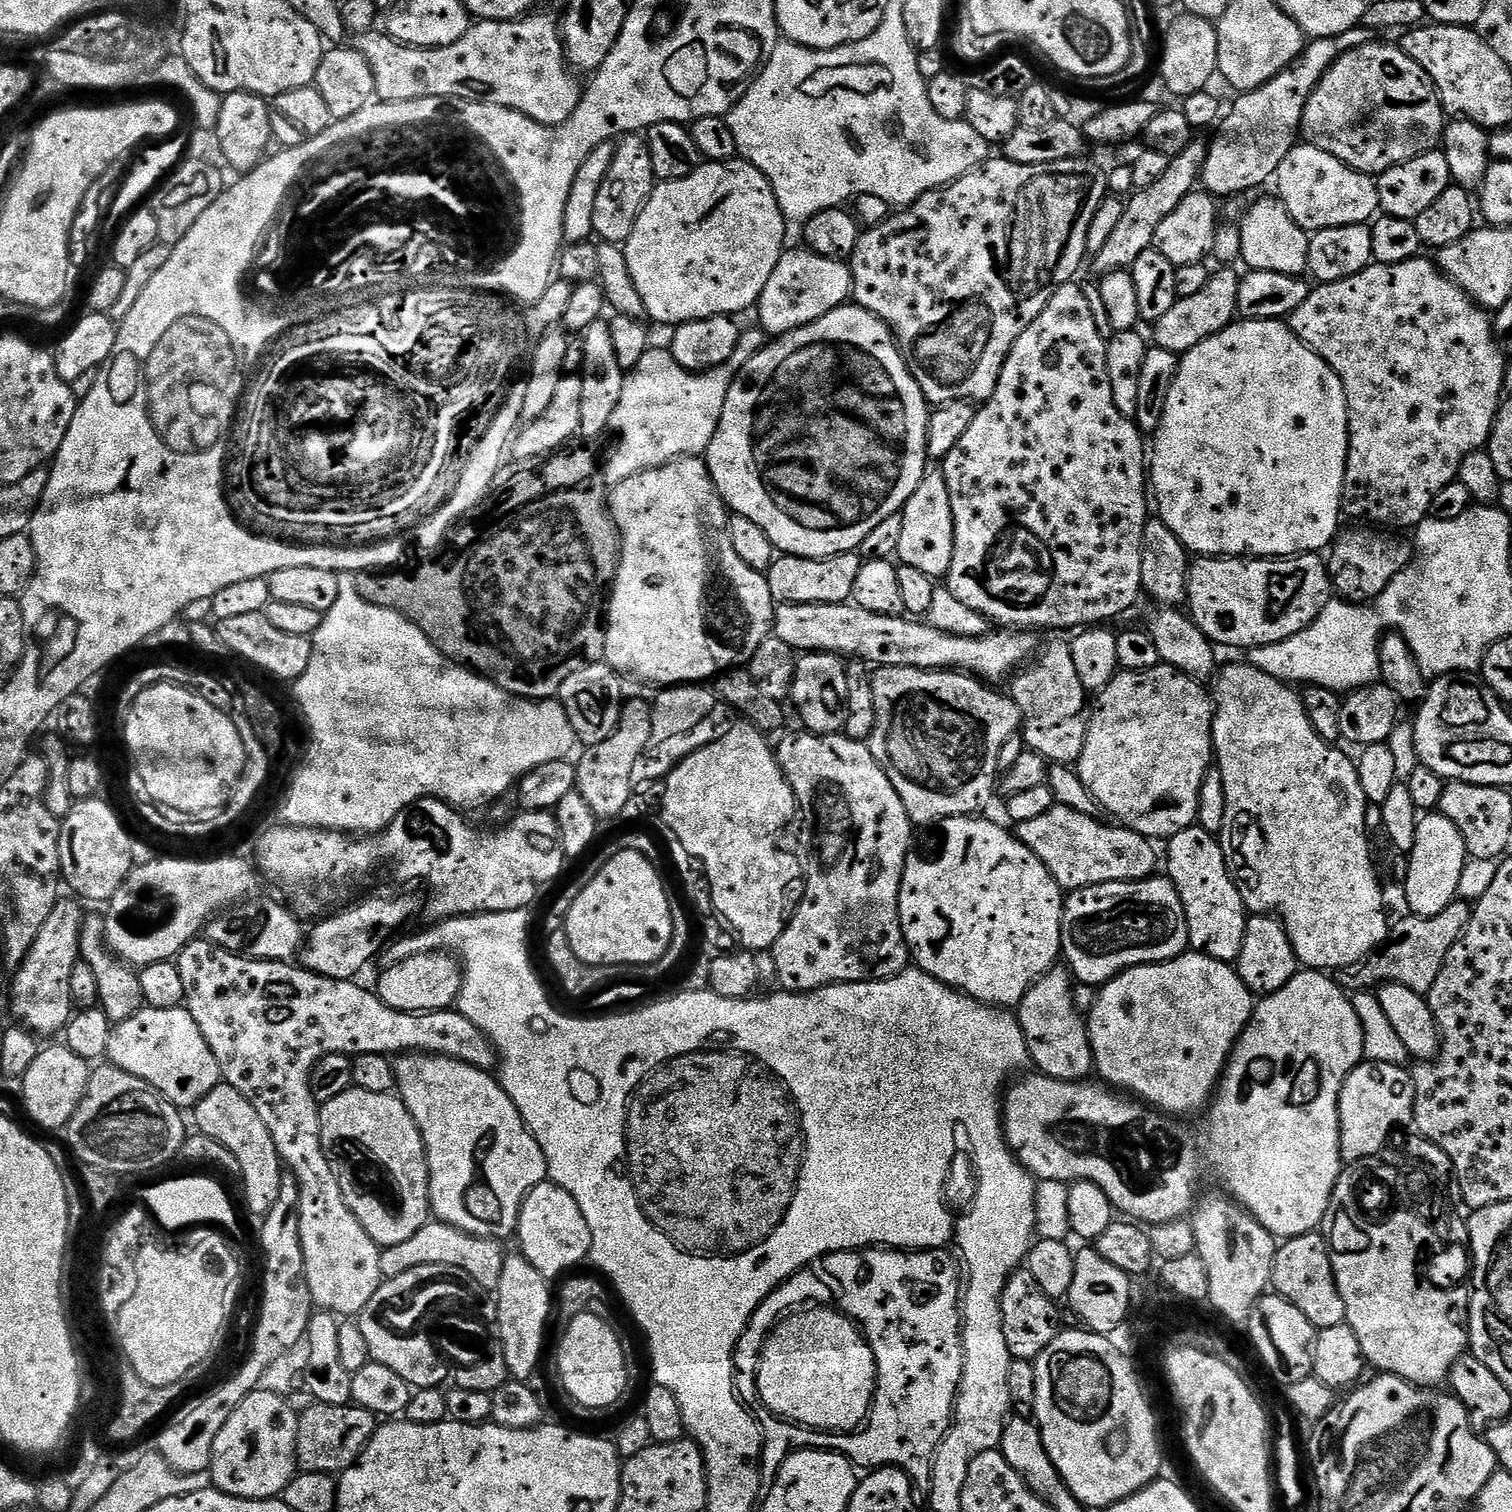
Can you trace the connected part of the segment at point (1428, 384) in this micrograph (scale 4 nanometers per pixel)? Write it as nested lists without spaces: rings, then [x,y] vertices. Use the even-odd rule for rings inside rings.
[[[1417,258],[1397,264],[1373,262],[1350,278],[1342,278],[1329,284],[1317,283],[1309,291],[1306,302],[1302,302],[1302,306],[1298,306],[1298,310],[1294,310],[1286,320],[1296,337],[1333,368],[1344,387],[1348,407],[1348,461],[1344,475],[1343,515],[1352,519],[1349,521],[1363,522],[1368,526],[1383,526],[1388,530],[1415,529],[1416,525],[1429,515],[1434,494],[1438,494],[1438,490],[1459,477],[1462,458],[1472,452],[1481,451],[1487,445],[1496,421],[1496,412],[1500,408],[1502,393],[1505,391],[1506,353],[1494,331],[1493,317],[1475,300],[1471,300],[1452,279],[1444,275],[1433,261],[1431,264],[1424,259]]]

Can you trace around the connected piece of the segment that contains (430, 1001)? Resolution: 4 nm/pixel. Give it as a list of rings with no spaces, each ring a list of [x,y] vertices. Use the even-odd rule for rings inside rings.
[[[423,952],[397,964],[389,963],[381,971],[376,995],[386,1006],[399,1012],[437,1012],[452,1008],[460,999],[462,968],[451,955],[442,952]]]

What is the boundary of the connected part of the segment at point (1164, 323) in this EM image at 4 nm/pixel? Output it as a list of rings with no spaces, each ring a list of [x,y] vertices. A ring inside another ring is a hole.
[[[1232,266],[1221,267],[1216,270],[1220,272],[1213,271],[1209,275],[1206,286],[1202,286],[1202,290],[1198,290],[1198,294],[1190,294],[1190,298],[1177,298],[1174,306],[1170,306],[1170,311],[1154,321],[1155,347],[1183,354],[1194,350],[1194,346],[1198,346],[1198,342],[1206,342],[1206,338],[1218,334],[1233,323],[1238,316],[1236,307],[1238,306],[1241,277],[1241,273],[1235,272],[1236,270]]]

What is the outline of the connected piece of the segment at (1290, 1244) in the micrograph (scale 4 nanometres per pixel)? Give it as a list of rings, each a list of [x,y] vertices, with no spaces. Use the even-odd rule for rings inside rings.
[[[1319,1231],[1307,1232],[1283,1241],[1276,1249],[1272,1263],[1271,1287],[1275,1295],[1286,1298],[1319,1330],[1326,1326],[1338,1326],[1346,1321],[1346,1306],[1342,1294],[1338,1294],[1338,1282],[1328,1253],[1328,1241]]]

